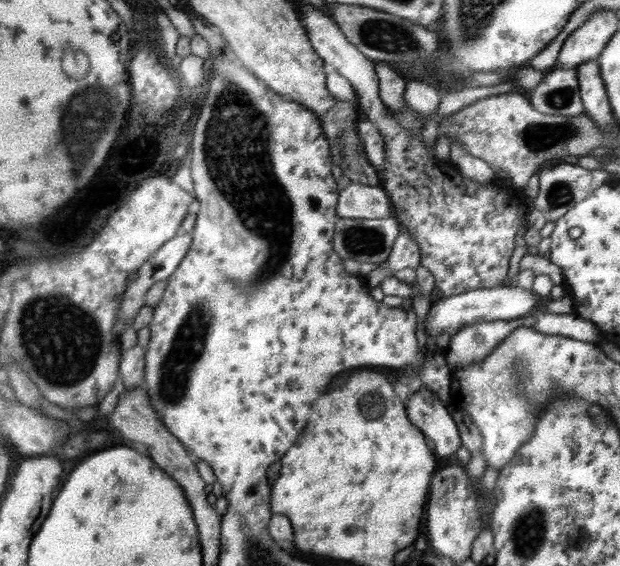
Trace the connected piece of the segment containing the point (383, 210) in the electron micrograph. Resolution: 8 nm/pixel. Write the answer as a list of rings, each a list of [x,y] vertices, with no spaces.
[[[350,183],[340,191],[336,215],[347,219],[381,219],[393,215],[392,203],[381,185],[370,187],[359,183]]]

